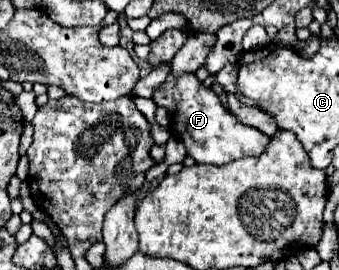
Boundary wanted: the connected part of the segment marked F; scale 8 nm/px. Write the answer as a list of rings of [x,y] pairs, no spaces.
[[[168,72],[166,80],[154,90],[152,100],[168,110],[170,132],[178,136],[178,140],[182,140],[182,144],[186,146],[186,154],[190,154],[196,162],[220,166],[246,156],[258,156],[270,142],[270,138],[260,130],[238,122],[236,116],[222,106],[216,92],[212,88],[206,88],[196,78],[196,74],[174,76],[172,72]]]

